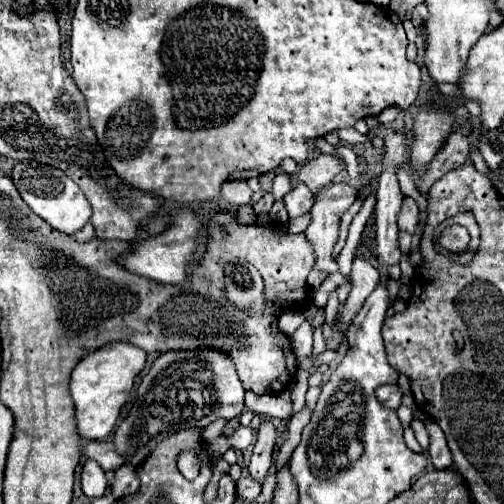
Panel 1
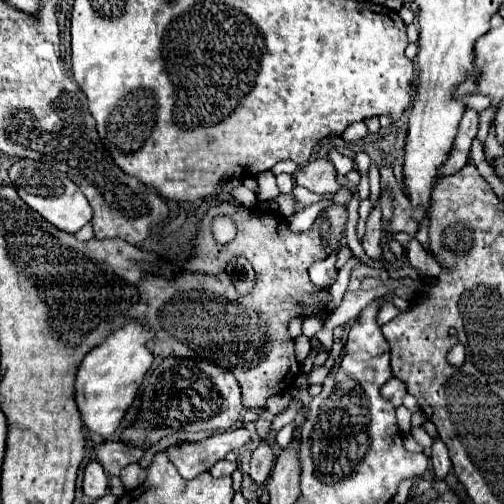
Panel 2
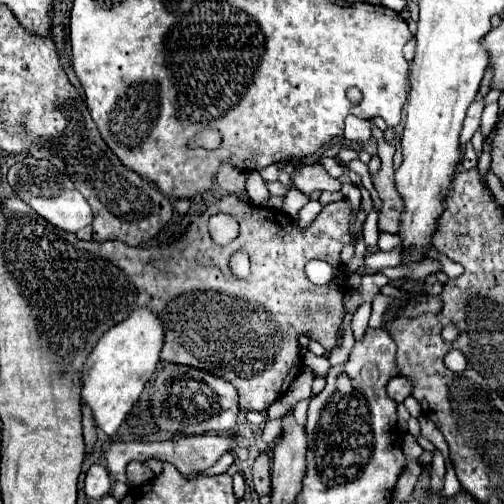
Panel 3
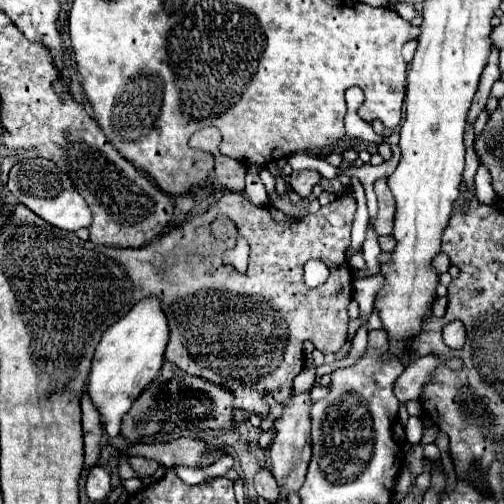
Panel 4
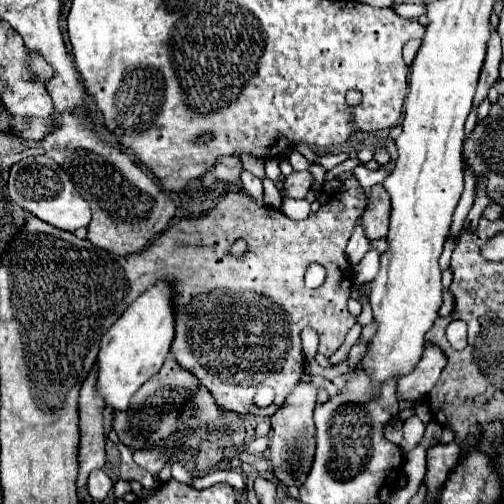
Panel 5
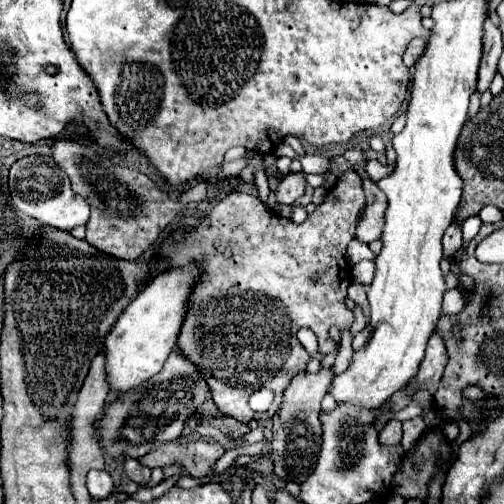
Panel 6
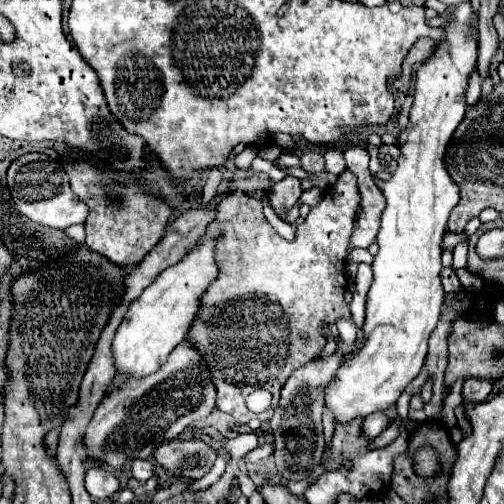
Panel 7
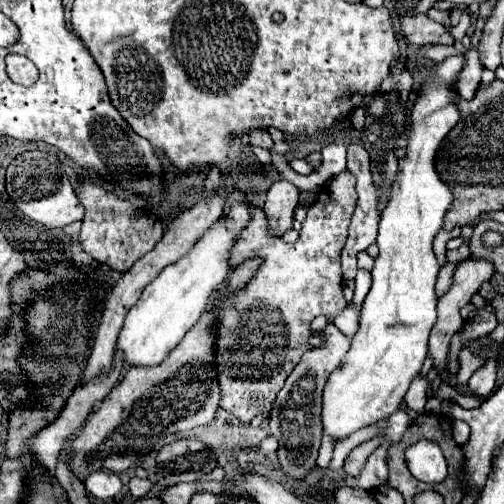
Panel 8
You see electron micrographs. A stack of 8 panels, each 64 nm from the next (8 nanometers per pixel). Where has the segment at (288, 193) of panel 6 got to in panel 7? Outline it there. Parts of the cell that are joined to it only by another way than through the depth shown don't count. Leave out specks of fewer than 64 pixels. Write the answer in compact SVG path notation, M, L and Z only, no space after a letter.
M286 176L284 180L276 182L270 188L270 204L276 210L276 214L284 214L288 208L292 208L300 196L302 196L302 184L294 176Z

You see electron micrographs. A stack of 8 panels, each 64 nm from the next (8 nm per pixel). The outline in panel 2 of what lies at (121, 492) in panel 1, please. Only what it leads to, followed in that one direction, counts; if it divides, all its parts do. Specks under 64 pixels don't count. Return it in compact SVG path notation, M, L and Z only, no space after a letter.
M130 464L120 472L124 490L136 490L144 482L144 468L140 464Z

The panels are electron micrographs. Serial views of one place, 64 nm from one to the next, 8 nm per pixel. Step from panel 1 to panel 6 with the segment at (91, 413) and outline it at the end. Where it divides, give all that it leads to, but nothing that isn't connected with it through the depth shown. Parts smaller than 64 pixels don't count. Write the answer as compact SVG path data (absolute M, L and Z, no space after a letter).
M196 264L160 272L144 286L140 296L128 304L128 308L120 314L120 320L116 320L104 338L106 380L116 400L122 400L128 392L162 370L164 360L176 346L180 320L184 320L184 304L188 302L188 292L192 290L192 284L198 280L198 276L200 270Z

